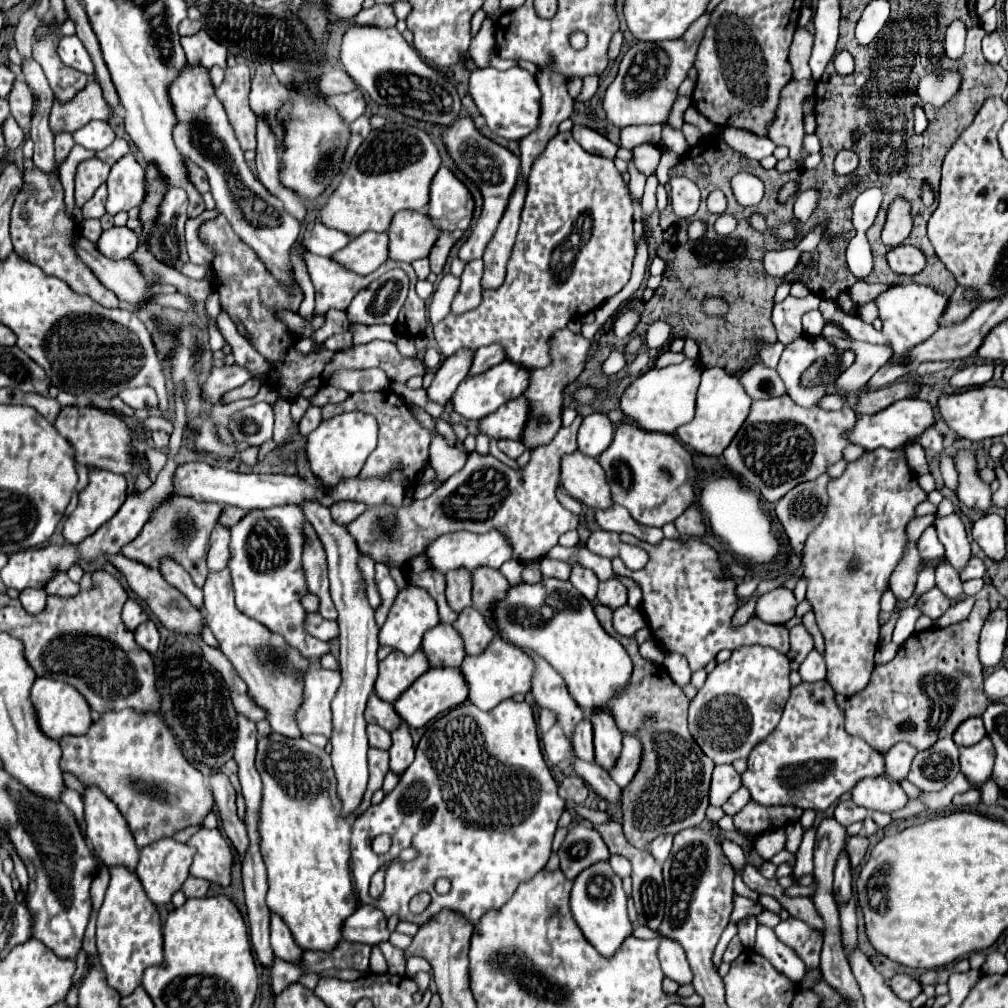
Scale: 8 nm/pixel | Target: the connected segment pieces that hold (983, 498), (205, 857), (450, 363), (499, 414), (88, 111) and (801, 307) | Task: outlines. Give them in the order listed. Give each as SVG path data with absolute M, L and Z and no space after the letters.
M959 452L955 468L959 472L959 490L957 490L959 502L967 508L987 512L993 506L993 502L991 502L993 492L991 492L989 484L981 482L977 478L975 456L971 452Z
M199 828L189 838L187 846L193 846L197 850L191 864L191 876L205 878L221 886L229 884L233 852L229 842L217 828Z
M457 352L457 356L447 358L427 388L427 398L441 406L451 402L457 384L461 384L461 380L467 376L469 360L473 360L473 352Z
M519 396L517 400L509 400L509 404L503 404L497 412L485 416L481 420L481 432L493 438L511 438L521 440L525 424L531 414L531 402L525 396Z
M89 82L77 96L73 96L69 102L53 100L53 108L49 114L49 128L53 134L61 132L75 132L77 128L85 126L91 120L107 120L111 114L111 108L101 96L99 82Z
M809 294L807 298L787 296L783 302L777 302L773 308L773 324L777 328L777 338L783 344L789 344L797 336L803 336L801 316L817 306L819 306L819 298L815 294Z

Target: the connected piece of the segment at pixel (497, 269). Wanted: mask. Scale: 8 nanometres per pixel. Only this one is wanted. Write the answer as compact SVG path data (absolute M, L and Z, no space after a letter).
M521 184L515 186L513 196L509 198L509 204L505 210L505 218L501 218L493 240L485 248L485 256L483 256L485 272L481 278L483 290L495 290L505 280L507 262L511 258L511 250L515 244L517 228L519 228L519 216L521 216L525 192L527 192L527 188L521 188Z

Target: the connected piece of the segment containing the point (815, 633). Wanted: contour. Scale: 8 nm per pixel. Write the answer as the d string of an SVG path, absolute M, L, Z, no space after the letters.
M807 612L807 614L803 616L803 626L811 632L811 636L813 636L813 640L815 640L815 648L817 648L819 652L823 652L823 636L821 636L817 624L815 624L815 616L813 616L813 612Z

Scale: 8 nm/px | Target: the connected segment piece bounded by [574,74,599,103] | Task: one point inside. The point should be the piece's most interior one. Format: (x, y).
(590, 83)

